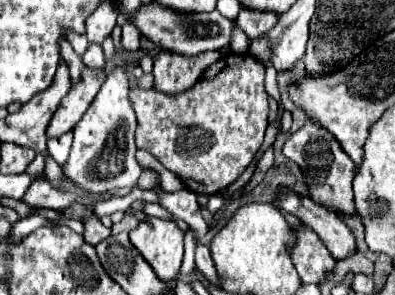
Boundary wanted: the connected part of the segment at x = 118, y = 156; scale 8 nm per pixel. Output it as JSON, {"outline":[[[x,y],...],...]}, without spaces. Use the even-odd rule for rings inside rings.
{"outline":[[[119,66],[113,68],[103,86],[99,88],[99,94],[79,120],[79,124],[73,130],[73,146],[69,152],[69,158],[65,164],[61,164],[63,178],[73,182],[85,192],[103,194],[117,188],[135,190],[137,196],[141,190],[137,188],[137,180],[141,174],[141,166],[135,160],[135,112],[131,108],[131,102],[127,98],[129,94],[129,80],[127,80],[127,68]]]}

